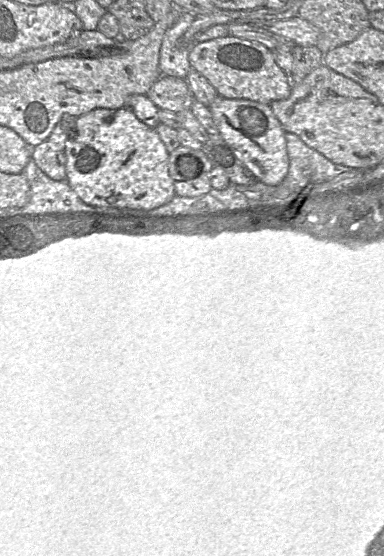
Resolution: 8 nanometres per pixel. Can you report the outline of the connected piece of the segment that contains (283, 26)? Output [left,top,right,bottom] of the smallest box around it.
[256,17,320,46]

